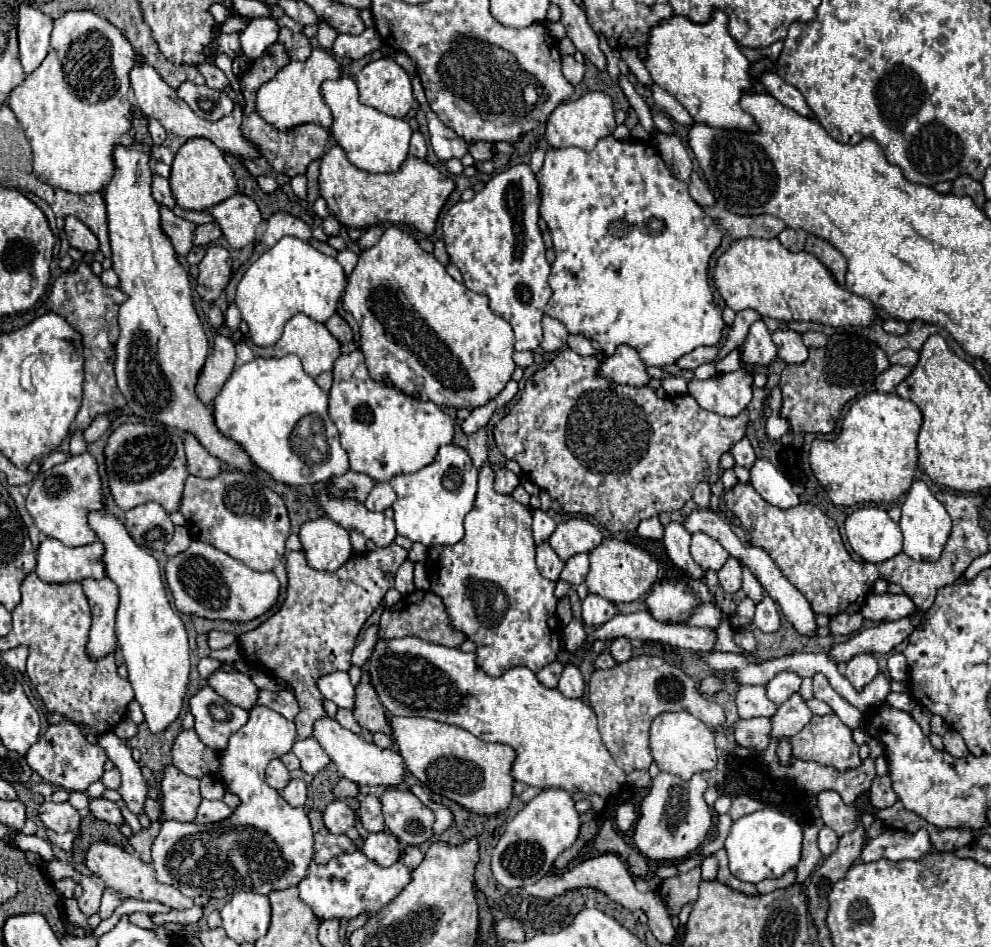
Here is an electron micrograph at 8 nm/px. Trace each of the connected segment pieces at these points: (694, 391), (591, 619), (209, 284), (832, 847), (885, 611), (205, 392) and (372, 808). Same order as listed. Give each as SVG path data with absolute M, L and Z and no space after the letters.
M738 369L734 373L720 373L706 381L692 379L688 393L706 411L724 417L736 417L752 399L752 373Z
M588 595L584 601L582 601L582 621L586 627L598 627L598 625L604 625L604 621L612 619L616 615L616 607L606 601L604 597L600 595Z
M218 245L208 247L198 269L200 269L200 275L198 275L196 291L204 301L212 303L214 299L218 299L218 295L224 291L224 287L230 281L232 263L230 263L228 251Z
M822 827L820 833L818 833L818 849L822 851L822 855L824 855L824 857L832 855L832 853L836 851L836 847L838 847L838 837L836 837L836 833L834 833L830 827Z
M870 593L866 599L866 605L862 609L862 615L872 621L896 621L914 615L916 605L908 595L874 595Z
M216 335L214 347L206 357L206 363L200 371L196 385L196 395L204 405L212 405L214 397L220 393L222 385L234 371L234 361L236 361L236 343L230 337Z
M374 795L364 797L364 801L360 803L360 811L358 813L360 813L360 821L362 821L366 831L378 833L378 831L386 829L384 815L382 815L382 803L380 803L378 797L374 797Z

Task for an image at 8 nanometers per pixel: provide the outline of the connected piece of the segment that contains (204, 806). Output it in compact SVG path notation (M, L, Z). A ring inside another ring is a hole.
M204 799L198 807L198 815L194 823L216 823L232 815L232 809L224 801L208 801Z

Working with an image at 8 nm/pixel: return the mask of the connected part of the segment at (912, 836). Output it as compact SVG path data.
M888 829L882 835L878 835L876 839L868 841L868 845L862 849L860 859L864 863L878 861L882 857L890 859L890 861L920 859L930 851L932 851L932 841L930 841L926 829L918 829L916 833Z

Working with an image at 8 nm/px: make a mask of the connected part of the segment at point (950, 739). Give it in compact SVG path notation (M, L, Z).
M948 731L948 733L944 735L944 749L946 749L948 753L952 753L954 757L966 757L966 755L968 755L966 743L964 743L964 739L960 737L960 733L956 733L956 731Z

